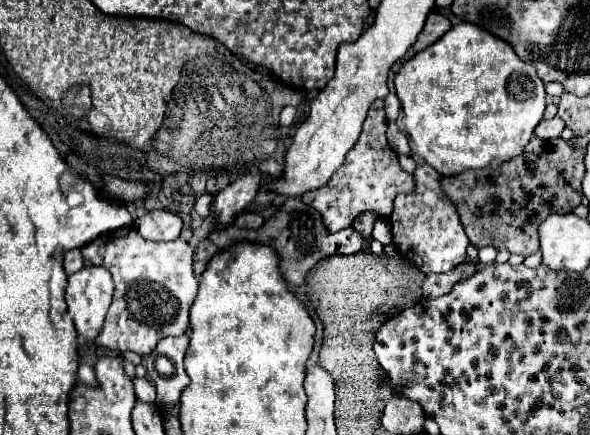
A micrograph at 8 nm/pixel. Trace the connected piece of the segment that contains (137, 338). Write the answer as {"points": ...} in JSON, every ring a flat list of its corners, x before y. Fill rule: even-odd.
{"points":[[123,227,87,243,81,253,85,261,109,269,115,283,113,303,95,339,97,345,117,353,135,351,149,355,159,339,187,331,189,307,197,295,197,279,193,275,193,249,185,241,155,243,143,239,135,227]]}

